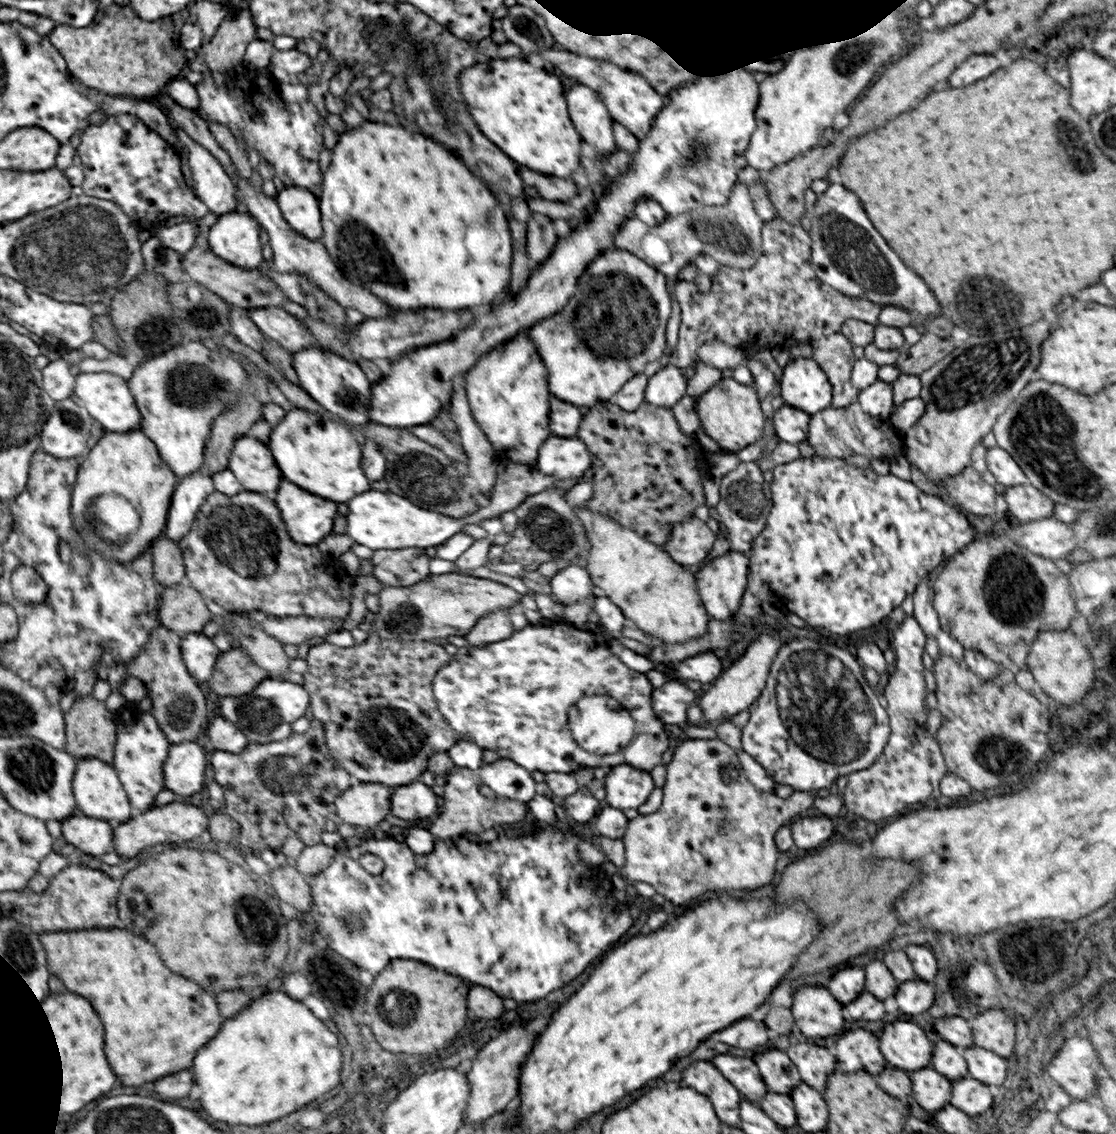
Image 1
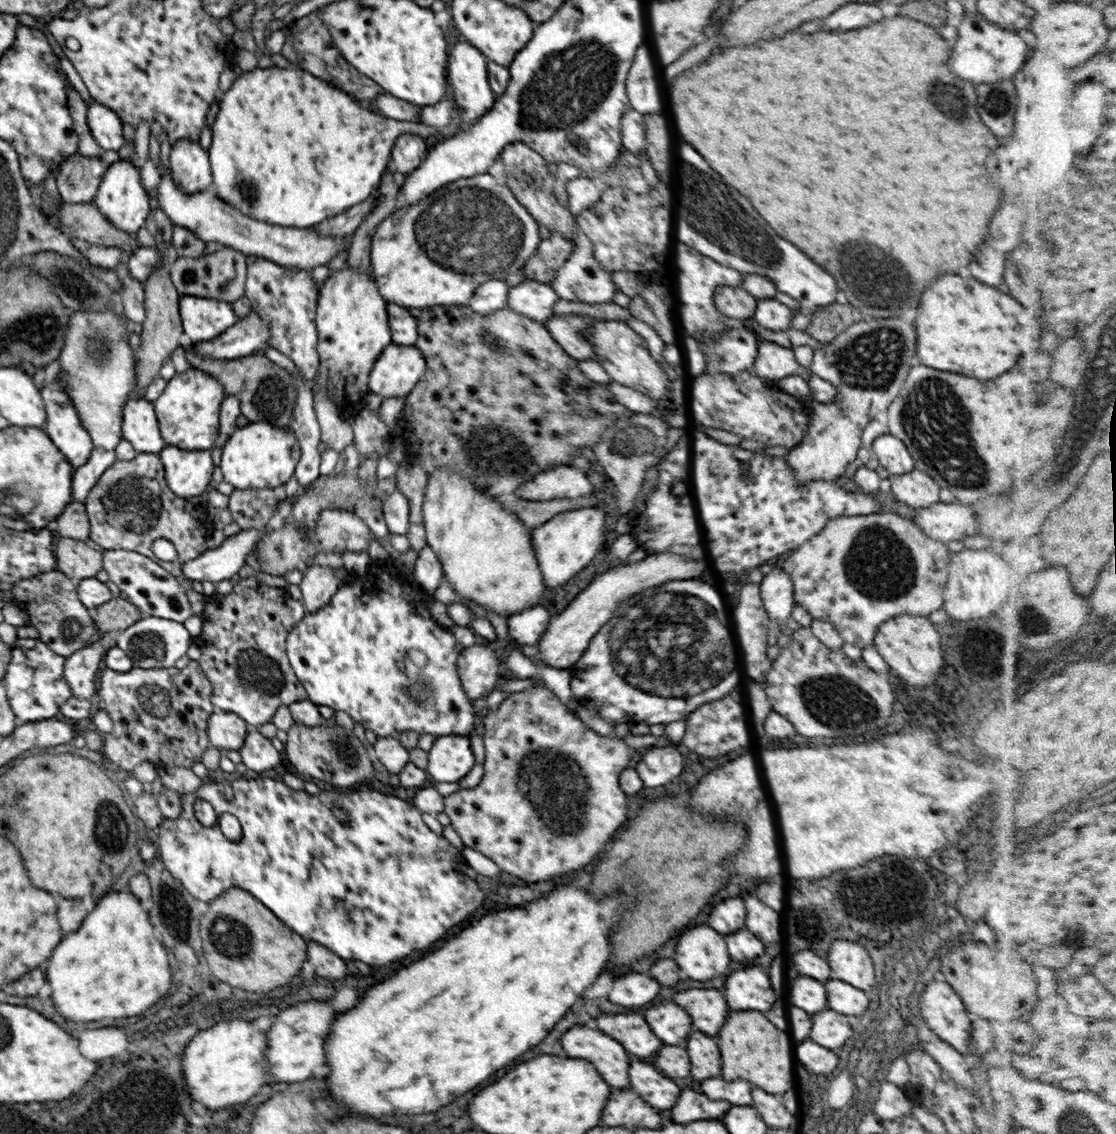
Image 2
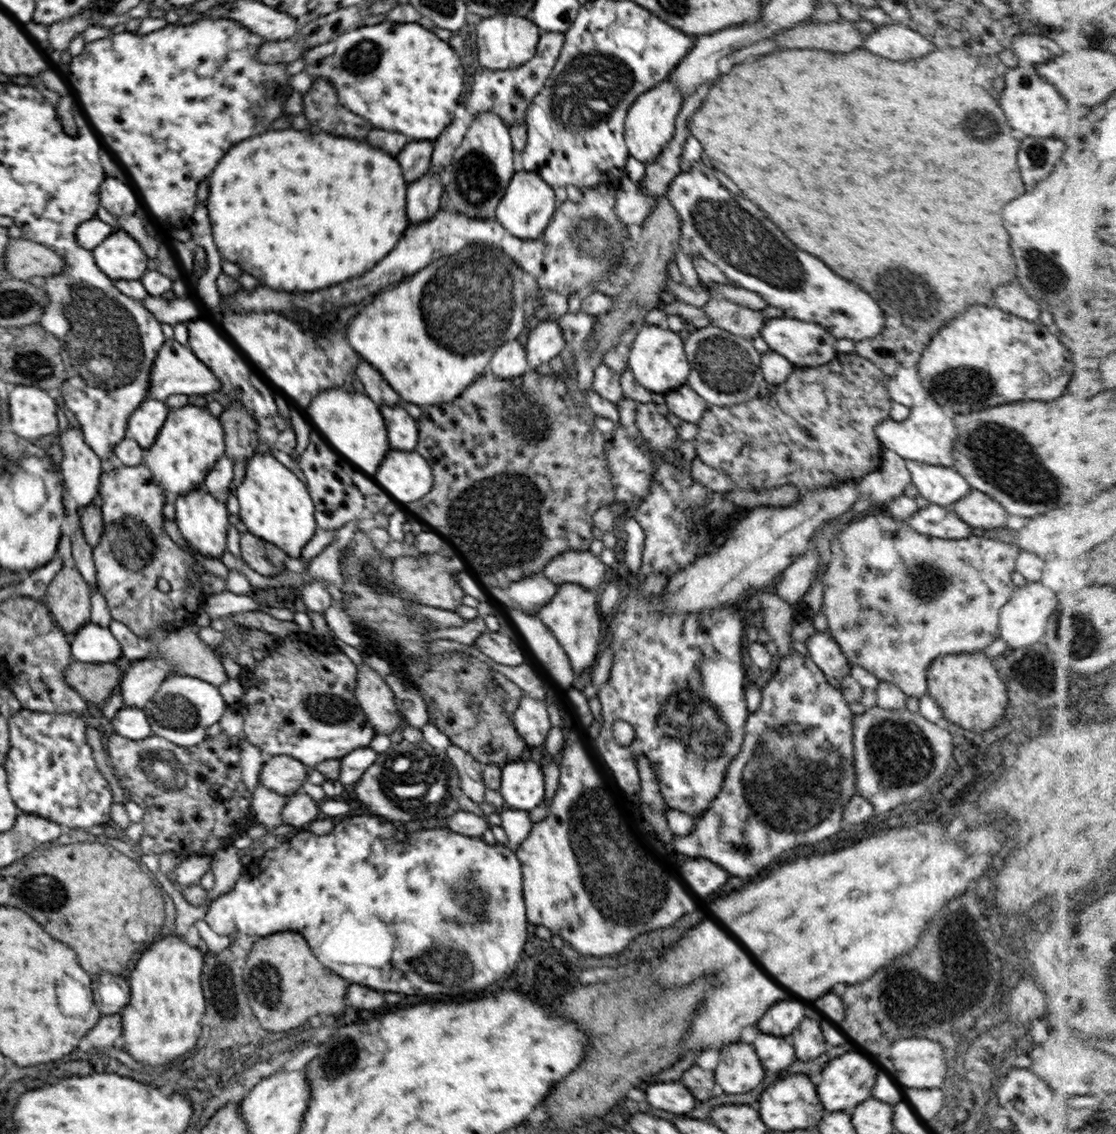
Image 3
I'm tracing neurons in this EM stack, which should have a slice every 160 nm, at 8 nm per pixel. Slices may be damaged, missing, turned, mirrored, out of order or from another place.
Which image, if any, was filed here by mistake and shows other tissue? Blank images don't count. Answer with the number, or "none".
none

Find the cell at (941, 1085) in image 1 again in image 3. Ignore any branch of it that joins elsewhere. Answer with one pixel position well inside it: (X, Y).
(874, 1121)

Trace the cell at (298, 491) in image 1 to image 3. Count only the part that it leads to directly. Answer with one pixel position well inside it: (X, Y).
(203, 520)

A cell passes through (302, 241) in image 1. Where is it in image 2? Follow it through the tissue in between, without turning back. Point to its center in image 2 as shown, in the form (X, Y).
(208, 216)

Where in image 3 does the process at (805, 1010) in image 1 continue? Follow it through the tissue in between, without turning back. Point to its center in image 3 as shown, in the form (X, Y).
(739, 1073)

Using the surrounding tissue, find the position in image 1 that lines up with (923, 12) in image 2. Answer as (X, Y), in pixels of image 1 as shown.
(1044, 58)

